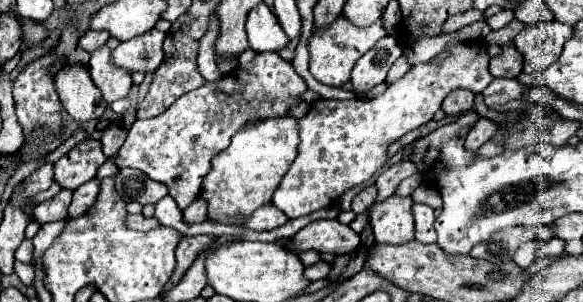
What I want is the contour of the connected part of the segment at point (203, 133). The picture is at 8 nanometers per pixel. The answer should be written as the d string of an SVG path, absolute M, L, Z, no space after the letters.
M258 52L248 68L236 68L232 74L214 80L214 82L204 82L204 86L180 96L168 110L164 110L160 116L148 118L148 120L136 120L128 132L128 138L124 146L118 152L116 164L118 168L138 168L146 172L152 180L164 182L168 186L168 194L176 200L176 204L184 210L198 194L200 194L200 184L204 176L212 168L212 158L218 156L218 152L226 150L232 136L244 126L252 126L260 120L276 118L276 116L286 116L294 106L302 102L302 94L308 90L306 82L296 74L290 62L282 60L276 52Z

